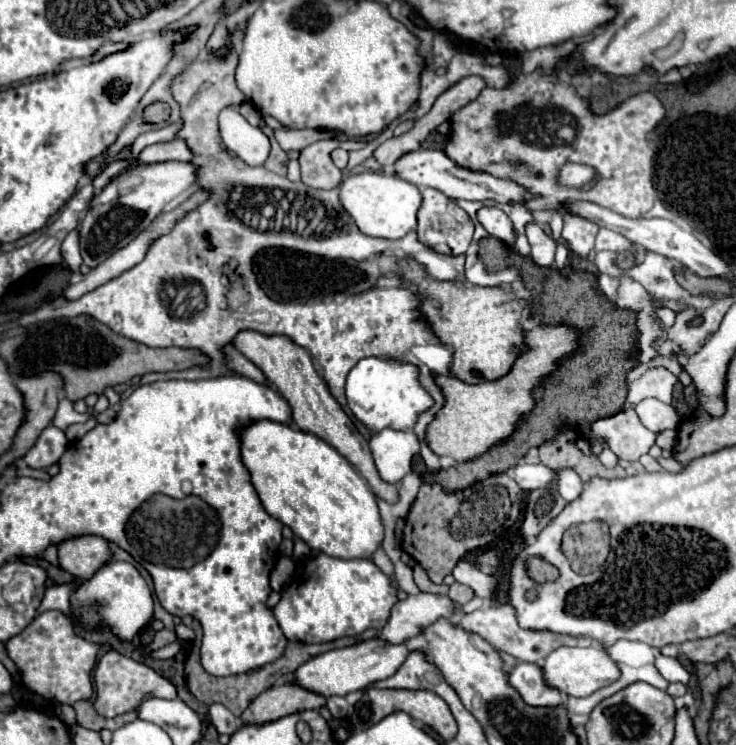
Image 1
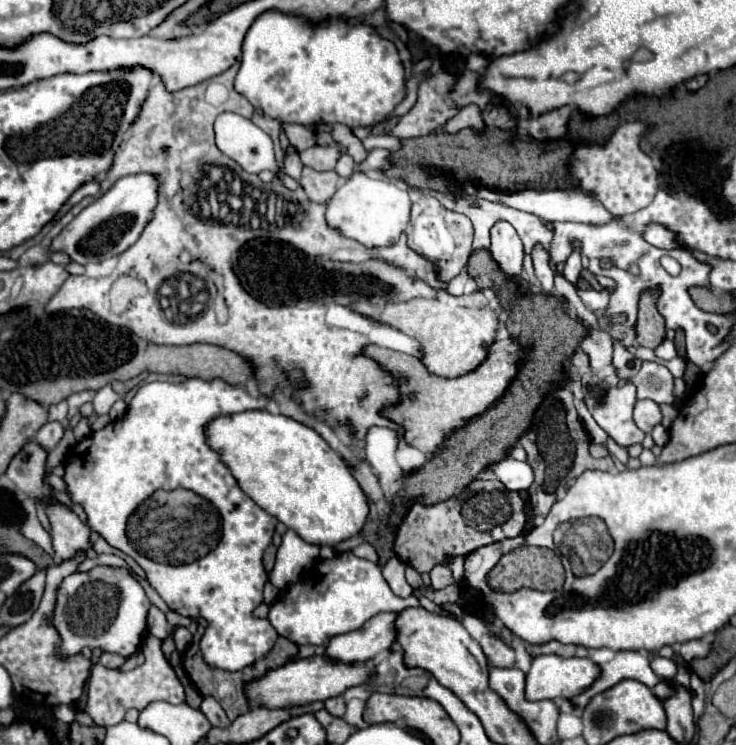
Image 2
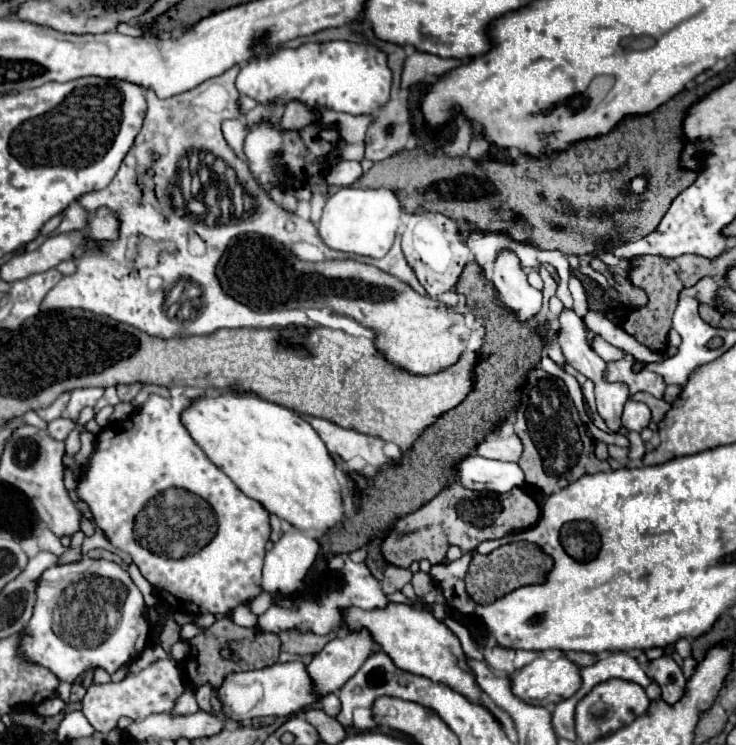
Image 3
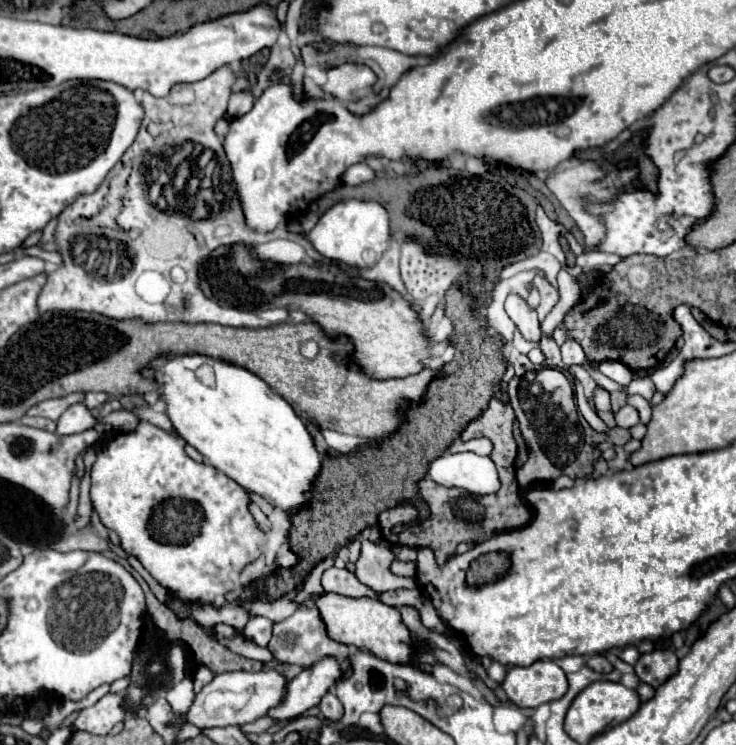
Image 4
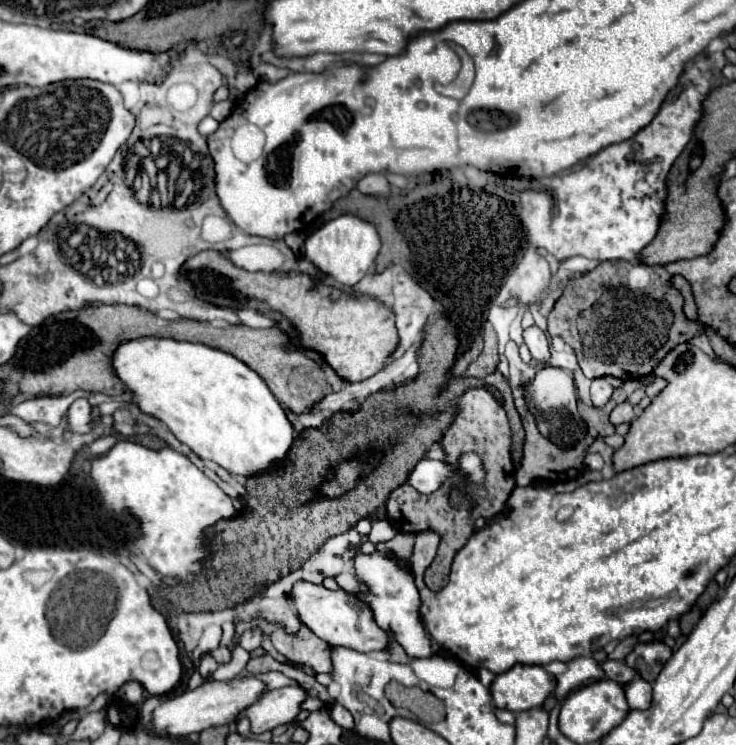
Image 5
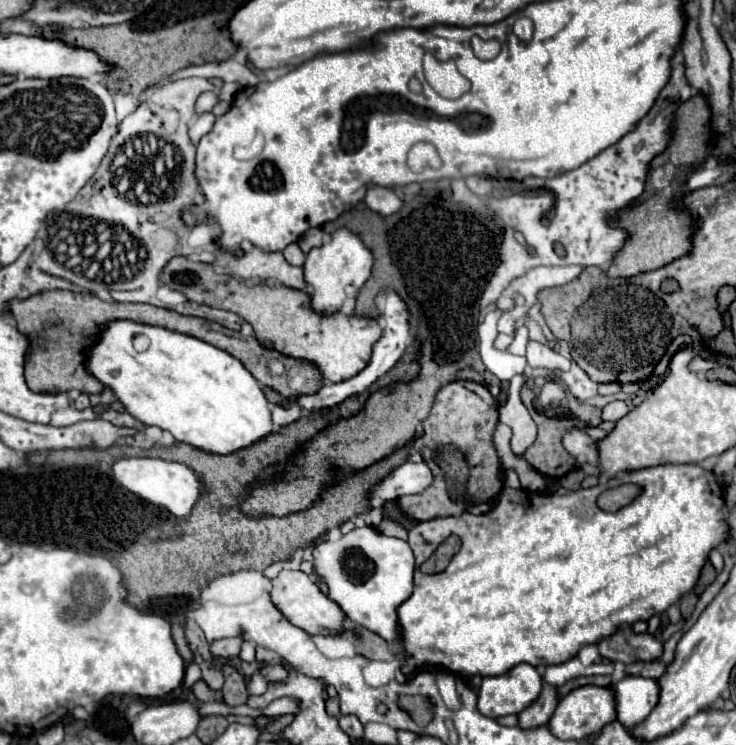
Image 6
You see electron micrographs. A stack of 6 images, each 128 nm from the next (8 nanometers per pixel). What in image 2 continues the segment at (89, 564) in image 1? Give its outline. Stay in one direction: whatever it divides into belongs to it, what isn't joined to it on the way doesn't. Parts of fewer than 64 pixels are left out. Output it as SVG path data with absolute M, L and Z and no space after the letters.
M50 502L46 506L50 524L52 524L52 544L54 556L58 562L70 560L80 552L88 552L92 548L90 534L92 530L80 522L80 518L60 502Z

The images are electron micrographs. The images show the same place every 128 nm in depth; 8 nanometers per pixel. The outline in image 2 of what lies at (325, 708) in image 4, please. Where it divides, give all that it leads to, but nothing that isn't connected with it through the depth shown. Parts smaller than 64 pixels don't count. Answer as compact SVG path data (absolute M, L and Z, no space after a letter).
M342 696L328 698L324 704L326 704L326 710L328 710L332 716L342 718L342 716L344 716L344 712L346 712L346 704L344 704L344 698L342 698Z

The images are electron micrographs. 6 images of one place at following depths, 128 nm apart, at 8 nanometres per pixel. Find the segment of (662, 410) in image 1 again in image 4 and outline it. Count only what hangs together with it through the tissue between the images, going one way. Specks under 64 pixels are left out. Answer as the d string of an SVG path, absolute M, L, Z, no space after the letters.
M628 404L624 408L620 408L614 416L616 416L616 424L620 428L632 428L632 426L636 426L640 422L638 410L634 406L628 406Z

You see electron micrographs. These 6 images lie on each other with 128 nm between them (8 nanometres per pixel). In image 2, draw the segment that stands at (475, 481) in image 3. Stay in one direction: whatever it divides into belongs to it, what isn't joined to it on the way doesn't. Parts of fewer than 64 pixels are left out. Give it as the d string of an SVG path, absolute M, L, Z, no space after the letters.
M506 458L490 466L490 472L508 488L508 490L528 490L534 482L534 468L528 462Z

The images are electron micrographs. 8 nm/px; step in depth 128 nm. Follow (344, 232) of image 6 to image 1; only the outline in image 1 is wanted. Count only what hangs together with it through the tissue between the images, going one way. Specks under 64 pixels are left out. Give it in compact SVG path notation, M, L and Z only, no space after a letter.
M362 172L346 178L340 188L340 200L344 204L344 210L356 220L360 232L366 236L390 240L404 238L416 228L416 214L422 206L422 194L418 186L398 176L386 176L380 172Z

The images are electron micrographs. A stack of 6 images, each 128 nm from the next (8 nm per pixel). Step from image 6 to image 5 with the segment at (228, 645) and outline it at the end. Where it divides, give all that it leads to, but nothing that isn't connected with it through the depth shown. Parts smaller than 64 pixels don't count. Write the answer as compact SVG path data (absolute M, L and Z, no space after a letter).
M252 628L252 630L246 630L242 636L240 636L240 646L248 652L256 650L256 648L264 648L266 654L270 654L272 658L276 660L282 660L282 656L272 648L272 642L270 638L260 630L260 628Z

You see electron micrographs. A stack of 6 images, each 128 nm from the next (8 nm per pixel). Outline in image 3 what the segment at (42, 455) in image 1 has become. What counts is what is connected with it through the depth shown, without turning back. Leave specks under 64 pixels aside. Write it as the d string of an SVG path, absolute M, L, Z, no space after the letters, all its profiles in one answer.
M58 418L58 420L52 420L48 424L48 434L54 438L54 440L64 440L70 430L74 428L74 422L68 420L68 418Z

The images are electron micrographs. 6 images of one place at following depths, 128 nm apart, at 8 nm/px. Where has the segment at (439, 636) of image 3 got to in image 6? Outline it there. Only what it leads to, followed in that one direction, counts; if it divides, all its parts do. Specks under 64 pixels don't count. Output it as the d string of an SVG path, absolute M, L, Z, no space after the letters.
M292 570L280 572L280 576L272 580L272 602L284 612L284 616L288 616L288 620L292 620L294 626L304 628L312 636L314 634L338 636L340 632L344 632L346 614L336 602L332 602L326 594L322 594L316 582L304 572L292 572Z

